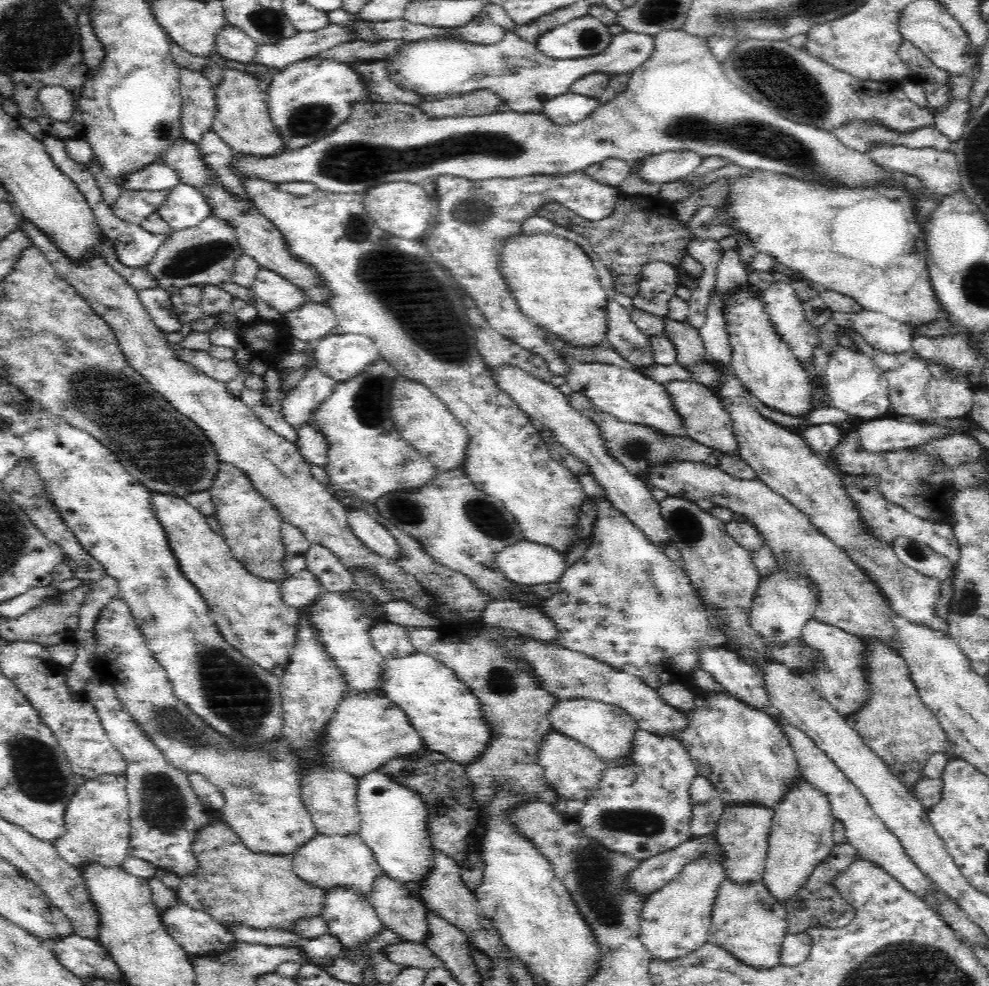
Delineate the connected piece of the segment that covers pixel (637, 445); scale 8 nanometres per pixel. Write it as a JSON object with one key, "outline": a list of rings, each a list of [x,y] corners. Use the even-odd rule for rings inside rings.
{"outline":[[[577,392],[569,394],[566,399],[576,413],[587,418],[597,428],[597,436],[609,458],[615,460],[619,466],[625,468],[625,472],[643,482],[650,490],[655,487],[654,483],[650,481],[650,476],[654,474],[654,471],[650,471],[650,469],[658,470],[658,468],[666,468],[670,464],[682,464],[682,462],[703,463],[712,452],[710,448],[694,439],[677,440],[677,438],[664,436],[649,426],[620,422],[597,409],[590,400],[582,398]]]}

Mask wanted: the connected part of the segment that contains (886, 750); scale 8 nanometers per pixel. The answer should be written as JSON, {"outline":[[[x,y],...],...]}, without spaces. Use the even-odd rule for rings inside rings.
{"outline":[[[878,645],[866,646],[869,646],[868,653],[870,653],[870,656],[868,656],[868,659],[870,659],[870,665],[873,666],[873,672],[871,673],[871,684],[873,684],[872,702],[864,710],[848,716],[846,721],[848,726],[862,737],[864,745],[881,758],[889,773],[900,781],[901,786],[911,796],[914,796],[916,784],[925,776],[923,772],[928,760],[936,755],[945,756],[948,759],[956,759],[955,744],[949,740],[946,731],[942,728],[938,717],[932,712],[932,709],[924,704],[918,692],[918,686],[913,680],[911,666],[908,665],[908,661],[904,657],[888,651],[886,647],[878,647]]]}

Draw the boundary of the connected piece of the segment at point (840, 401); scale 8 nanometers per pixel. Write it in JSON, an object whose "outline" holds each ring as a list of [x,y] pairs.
{"outline":[[[838,347],[830,355],[826,376],[830,395],[828,406],[852,416],[852,419],[859,419],[861,422],[890,416],[891,402],[889,401],[888,379],[884,371],[863,352]]]}

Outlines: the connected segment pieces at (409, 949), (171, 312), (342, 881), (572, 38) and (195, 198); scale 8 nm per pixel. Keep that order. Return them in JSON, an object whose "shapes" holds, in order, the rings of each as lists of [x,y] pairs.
{"shapes":[[[[388,941],[382,948],[382,953],[388,962],[405,968],[429,969],[440,966],[441,962],[432,954],[426,946],[412,944],[410,942]]],[[[156,288],[156,290],[142,290],[140,297],[156,325],[166,332],[178,332],[182,330],[185,322],[180,313],[176,311],[176,303],[172,299],[173,291],[168,288]]],[[[318,833],[308,846],[298,850],[293,863],[297,877],[304,884],[326,895],[333,891],[348,891],[358,898],[370,901],[377,892],[376,882],[382,876],[380,867],[373,861],[372,853],[364,846],[358,833],[346,838],[328,838]]],[[[586,14],[544,34],[537,45],[550,58],[579,59],[606,52],[612,40],[610,25]]],[[[183,182],[176,187],[176,189],[172,189],[173,194],[169,201],[160,206],[158,213],[168,222],[171,231],[196,228],[200,222],[212,214],[213,206],[207,201],[207,196],[205,196],[203,190],[199,190],[197,186]]]]}

